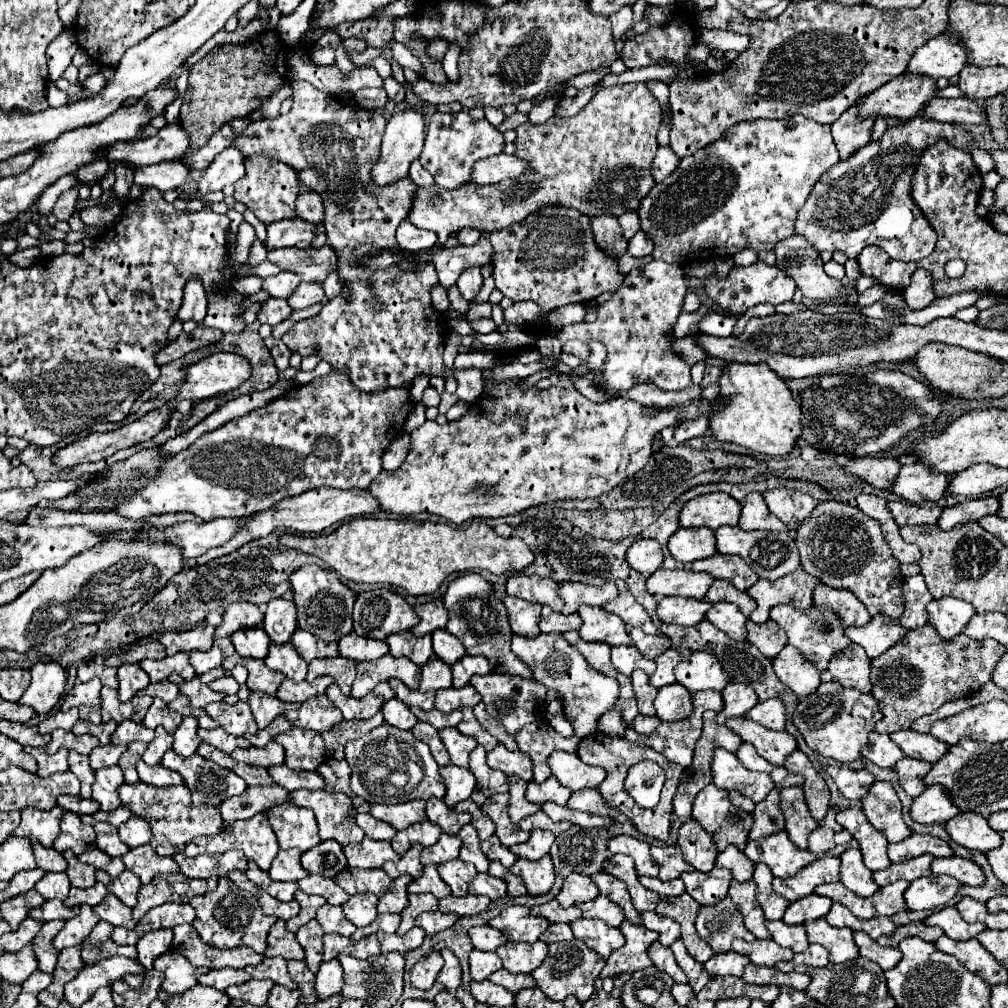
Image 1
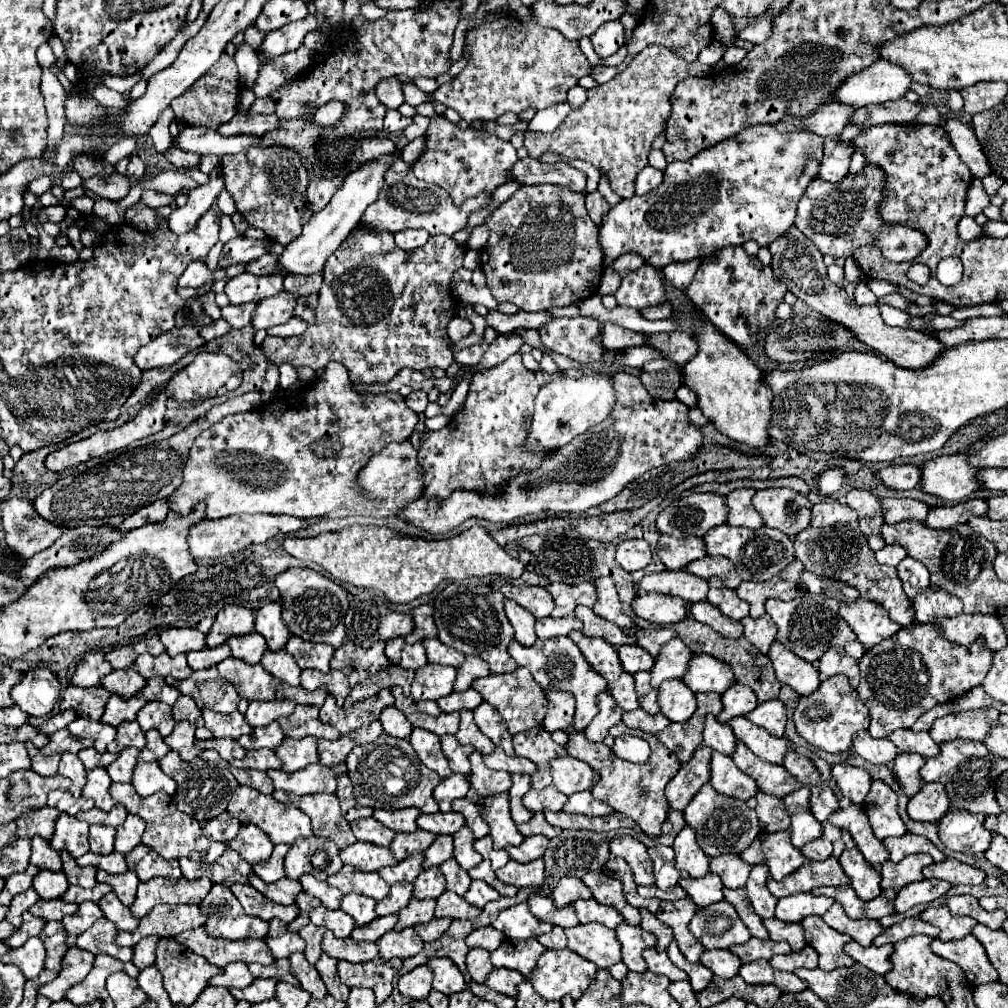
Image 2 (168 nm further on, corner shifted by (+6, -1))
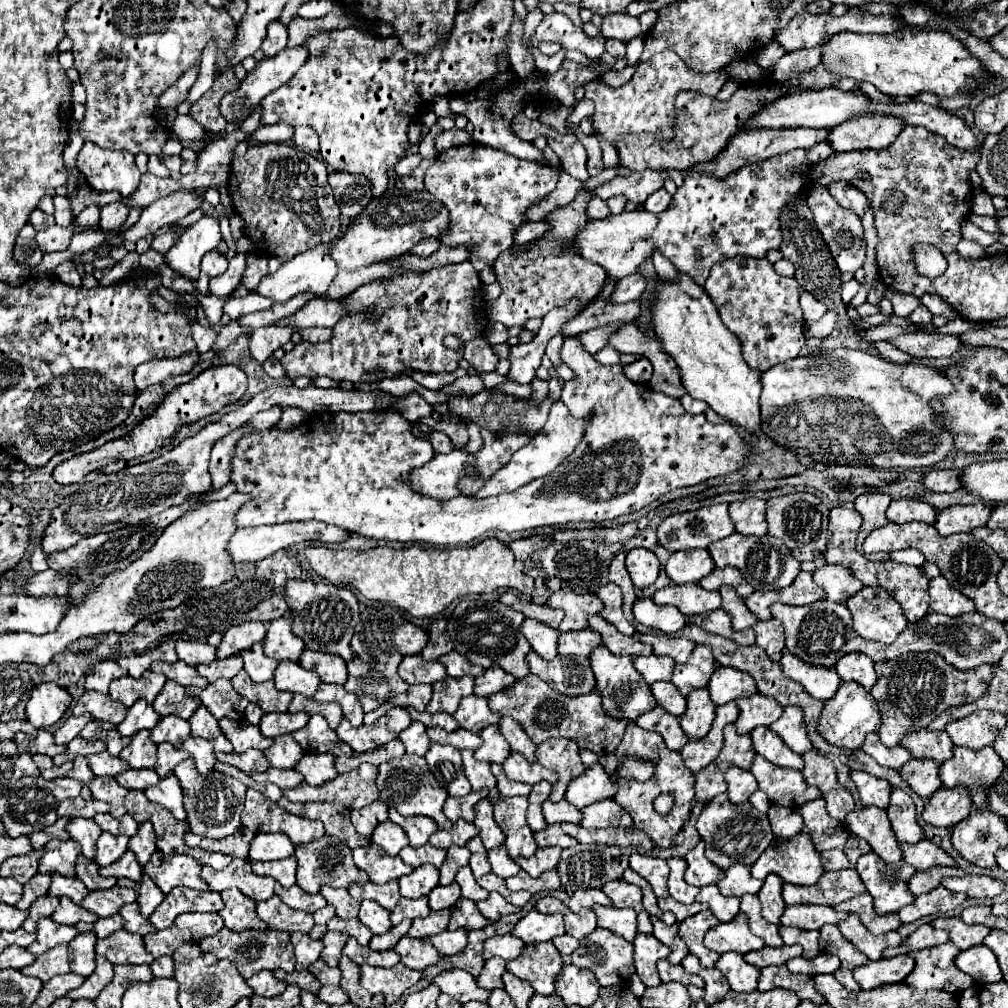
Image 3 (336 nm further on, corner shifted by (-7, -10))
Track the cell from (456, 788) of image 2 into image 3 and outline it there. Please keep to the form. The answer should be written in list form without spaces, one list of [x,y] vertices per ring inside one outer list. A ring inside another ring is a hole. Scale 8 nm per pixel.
[[[482,788],[478,792],[470,792],[466,796],[448,796],[448,800],[444,802],[444,814],[450,822],[456,822],[460,818],[472,822],[476,802],[486,798],[486,796],[488,796],[488,788]]]

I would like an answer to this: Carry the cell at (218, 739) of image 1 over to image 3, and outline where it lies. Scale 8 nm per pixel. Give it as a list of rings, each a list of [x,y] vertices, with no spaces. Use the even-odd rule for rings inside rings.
[[[246,750],[242,754],[238,752],[230,752],[230,754],[216,754],[216,758],[224,764],[236,766],[246,774],[254,774],[254,772],[264,772],[270,762],[264,758],[264,754],[260,750]]]

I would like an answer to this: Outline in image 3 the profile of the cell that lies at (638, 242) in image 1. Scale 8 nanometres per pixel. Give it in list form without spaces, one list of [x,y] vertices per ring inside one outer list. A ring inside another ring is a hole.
[[[640,272],[630,274],[628,278],[622,278],[616,284],[616,302],[638,300],[644,290],[646,290],[646,278]]]

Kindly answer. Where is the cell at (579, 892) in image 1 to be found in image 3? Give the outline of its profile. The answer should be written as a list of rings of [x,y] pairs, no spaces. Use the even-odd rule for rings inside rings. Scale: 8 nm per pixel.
[[[576,890],[572,894],[572,898],[568,900],[568,908],[578,912],[580,908],[592,908],[594,904],[604,904],[604,906],[610,906],[612,902],[608,900],[608,896],[604,896],[602,890]]]

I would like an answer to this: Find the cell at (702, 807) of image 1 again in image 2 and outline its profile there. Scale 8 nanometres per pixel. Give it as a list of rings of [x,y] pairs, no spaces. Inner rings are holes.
[[[705,785],[703,789],[699,789],[699,793],[691,799],[691,803],[683,811],[683,815],[685,815],[687,825],[697,831],[697,843],[709,857],[717,857],[725,851],[739,855],[753,843],[753,839],[759,833],[759,823],[757,823],[755,811],[749,809],[745,805],[745,801],[741,801],[741,799],[719,795],[711,785]]]

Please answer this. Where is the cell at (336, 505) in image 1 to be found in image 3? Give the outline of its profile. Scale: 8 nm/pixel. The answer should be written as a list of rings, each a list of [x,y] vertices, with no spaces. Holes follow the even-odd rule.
[[[460,450],[450,454],[436,454],[432,462],[410,470],[410,486],[414,486],[414,490],[424,496],[446,496],[444,500],[450,500],[460,494],[456,484],[464,474],[464,464],[470,460],[472,456]]]

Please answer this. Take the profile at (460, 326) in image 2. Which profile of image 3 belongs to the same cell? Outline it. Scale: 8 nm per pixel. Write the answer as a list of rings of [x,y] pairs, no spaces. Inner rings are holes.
[[[478,336],[474,340],[462,342],[460,348],[464,352],[464,358],[470,362],[470,366],[476,368],[478,372],[494,372],[496,370],[498,356],[492,352],[492,348],[484,340],[484,336]]]

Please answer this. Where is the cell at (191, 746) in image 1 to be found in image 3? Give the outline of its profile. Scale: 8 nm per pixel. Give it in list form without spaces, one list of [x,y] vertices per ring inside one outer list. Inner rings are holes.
[[[188,736],[184,740],[182,748],[186,752],[190,752],[190,756],[196,760],[196,768],[198,768],[200,774],[206,774],[214,768],[216,756],[214,756],[210,740],[204,740],[204,738],[198,738],[198,736]]]

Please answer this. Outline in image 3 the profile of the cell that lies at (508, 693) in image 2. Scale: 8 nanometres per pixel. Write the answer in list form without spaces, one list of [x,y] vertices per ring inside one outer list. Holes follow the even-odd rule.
[[[528,674],[526,678],[516,680],[512,686],[488,696],[488,704],[492,712],[498,712],[502,716],[512,716],[528,734],[528,738],[534,744],[542,744],[548,738],[572,738],[582,748],[594,748],[596,754],[612,754],[618,744],[622,742],[624,728],[628,726],[628,720],[618,720],[608,716],[608,712],[602,708],[602,698],[598,692],[590,692],[586,696],[568,698],[564,694],[558,694],[552,690],[546,682],[536,678],[534,674]],[[544,710],[544,724],[540,724],[540,712]]]

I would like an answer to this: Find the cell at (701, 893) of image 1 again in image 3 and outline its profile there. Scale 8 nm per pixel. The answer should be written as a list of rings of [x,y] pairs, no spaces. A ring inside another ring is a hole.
[[[704,886],[696,896],[698,902],[706,904],[720,922],[732,920],[740,910],[740,900],[734,896],[724,896],[718,886]]]

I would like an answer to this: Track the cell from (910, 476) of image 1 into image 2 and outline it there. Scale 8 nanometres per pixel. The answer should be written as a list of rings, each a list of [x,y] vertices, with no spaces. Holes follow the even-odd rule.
[[[943,455],[927,461],[923,467],[921,489],[945,501],[961,501],[971,493],[979,491],[983,485],[977,479],[979,467],[969,465],[969,455]]]

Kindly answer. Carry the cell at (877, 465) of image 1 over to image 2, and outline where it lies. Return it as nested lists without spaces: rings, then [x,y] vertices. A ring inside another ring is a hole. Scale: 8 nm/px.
[[[889,465],[877,471],[877,477],[891,489],[915,489],[921,473],[915,465]]]

